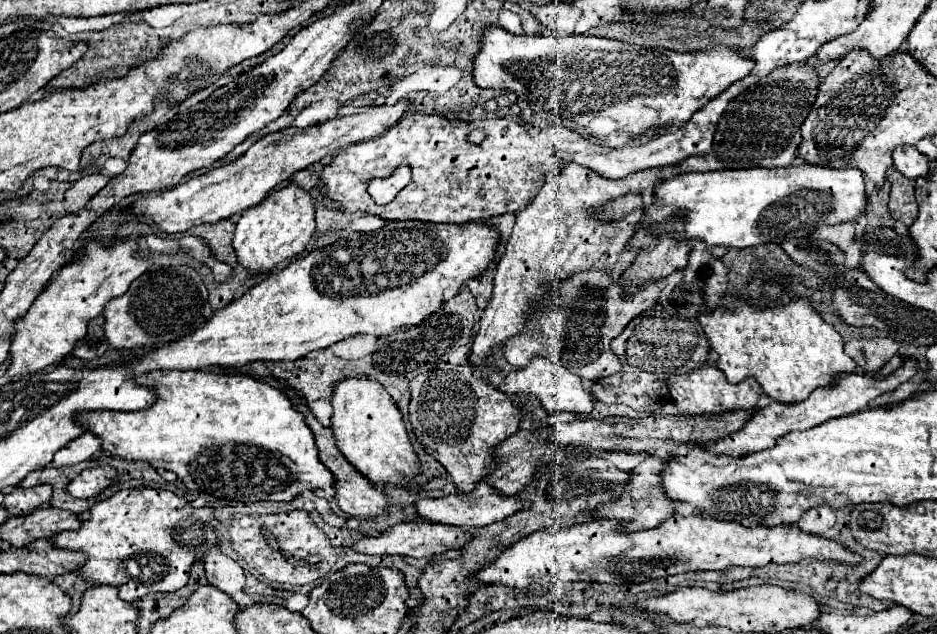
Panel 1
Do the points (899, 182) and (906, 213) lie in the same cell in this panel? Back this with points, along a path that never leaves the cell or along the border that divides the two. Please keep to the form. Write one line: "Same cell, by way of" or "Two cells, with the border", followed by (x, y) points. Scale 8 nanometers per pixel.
Same cell, by way of (901, 208)

